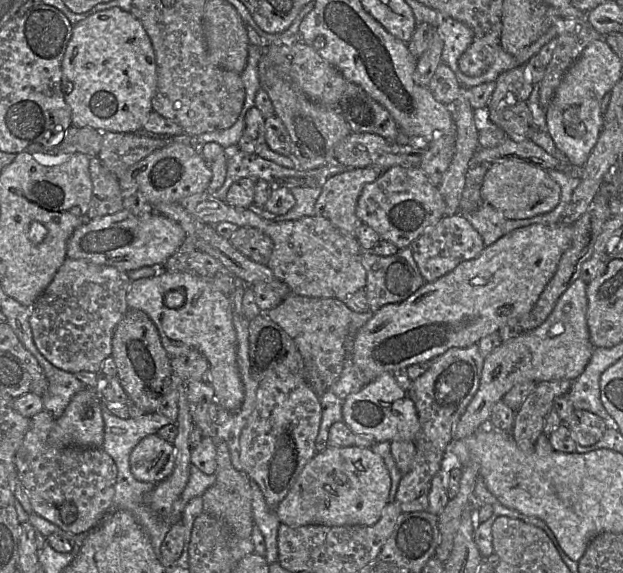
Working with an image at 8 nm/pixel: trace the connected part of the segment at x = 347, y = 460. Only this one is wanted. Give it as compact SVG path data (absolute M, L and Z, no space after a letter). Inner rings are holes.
M328 445L305 465L275 511L280 522L290 527L372 526L381 518L390 488L391 479L384 460L370 448Z

